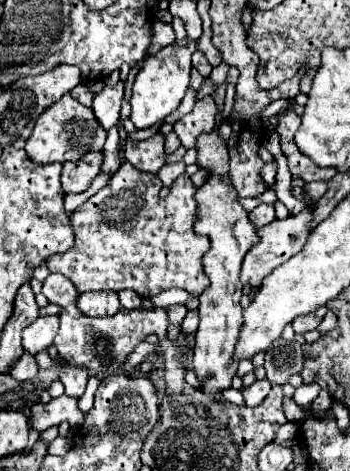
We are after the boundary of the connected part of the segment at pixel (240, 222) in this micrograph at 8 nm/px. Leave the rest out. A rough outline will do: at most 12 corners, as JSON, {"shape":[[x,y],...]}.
{"shape":[[214,130],[196,140],[210,174],[194,194],[202,260],[194,372],[222,402],[238,364],[240,266],[260,240]]}

